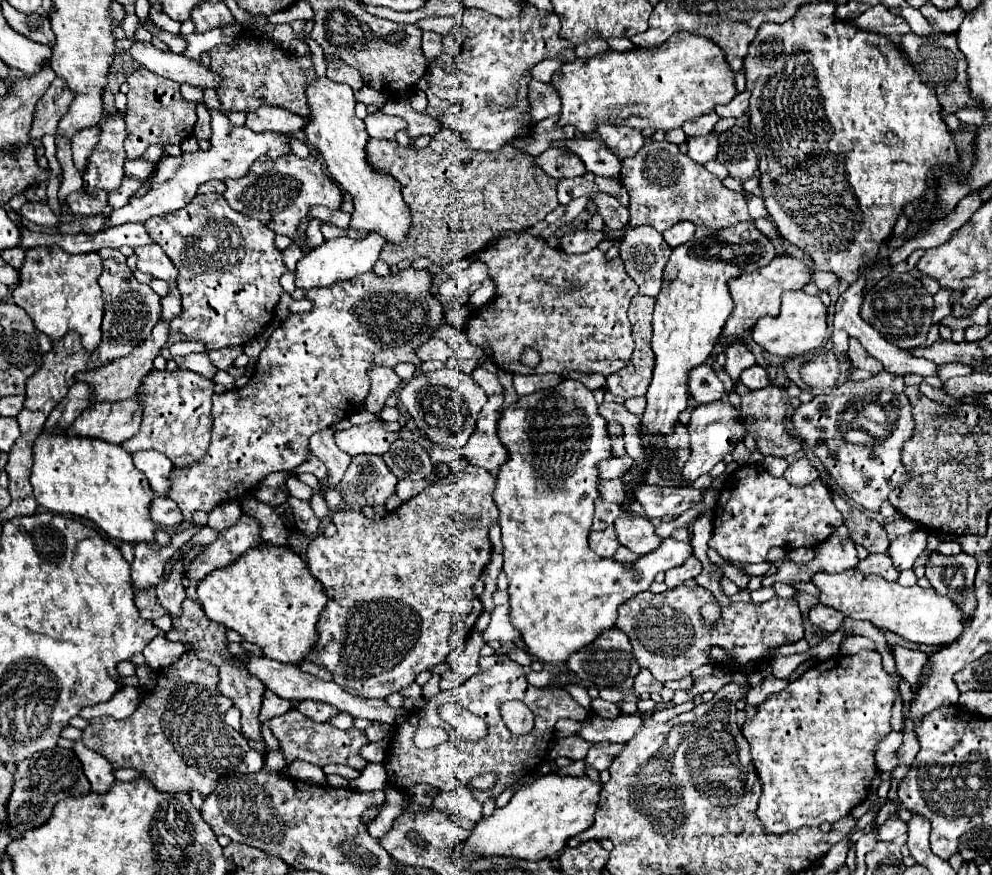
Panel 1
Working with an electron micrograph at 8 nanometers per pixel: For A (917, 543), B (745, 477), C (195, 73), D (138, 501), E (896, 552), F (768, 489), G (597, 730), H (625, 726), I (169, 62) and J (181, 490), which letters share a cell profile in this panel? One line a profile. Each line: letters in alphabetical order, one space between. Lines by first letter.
A E
B F
C I
D
G H
J

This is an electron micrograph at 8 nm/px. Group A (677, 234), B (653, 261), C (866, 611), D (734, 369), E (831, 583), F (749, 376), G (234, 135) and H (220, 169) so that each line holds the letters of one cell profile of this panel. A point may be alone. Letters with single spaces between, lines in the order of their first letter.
A
B
C E
D
F
G H

